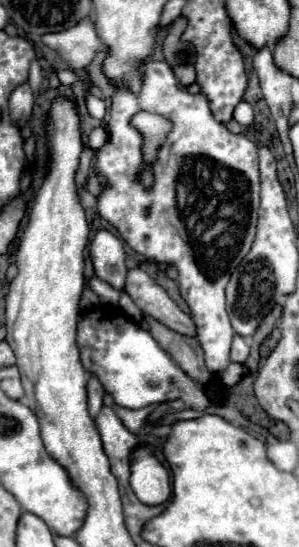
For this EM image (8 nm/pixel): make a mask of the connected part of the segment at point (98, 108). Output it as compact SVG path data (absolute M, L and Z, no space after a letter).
M88 93L87 102L85 102L87 110L91 116L101 120L106 114L106 104L104 101Z

